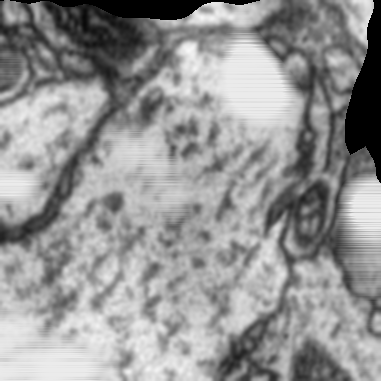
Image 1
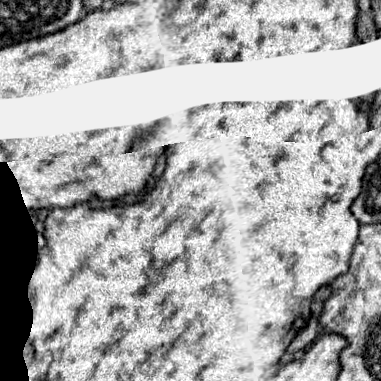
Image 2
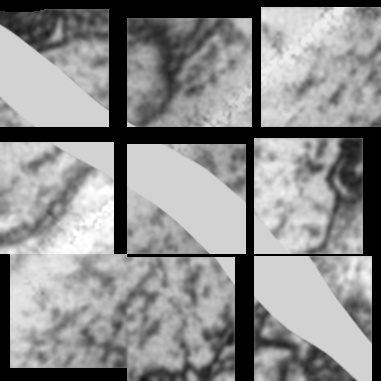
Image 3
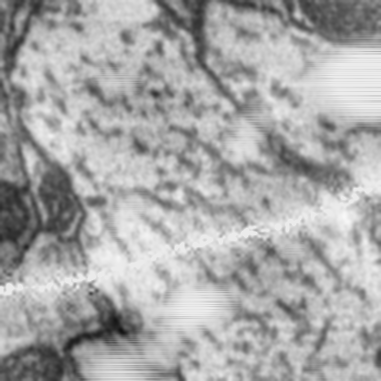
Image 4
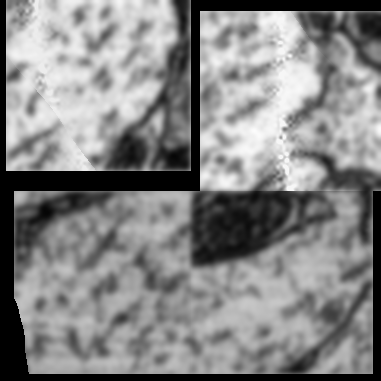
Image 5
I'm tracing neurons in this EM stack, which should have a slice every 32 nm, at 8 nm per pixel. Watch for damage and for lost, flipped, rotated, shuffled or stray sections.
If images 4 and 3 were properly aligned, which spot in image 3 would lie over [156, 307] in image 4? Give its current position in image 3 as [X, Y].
[202, 306]

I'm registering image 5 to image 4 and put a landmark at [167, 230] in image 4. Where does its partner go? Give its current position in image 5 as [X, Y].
[246, 74]

